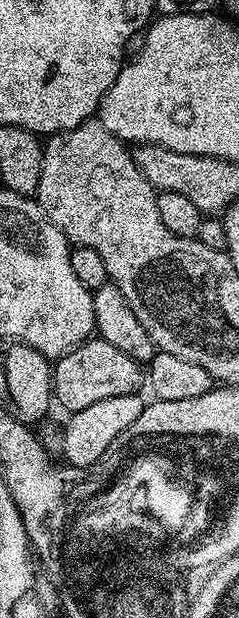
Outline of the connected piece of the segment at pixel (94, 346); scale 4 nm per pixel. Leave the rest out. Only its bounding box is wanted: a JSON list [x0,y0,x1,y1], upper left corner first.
[52,339,143,414]

